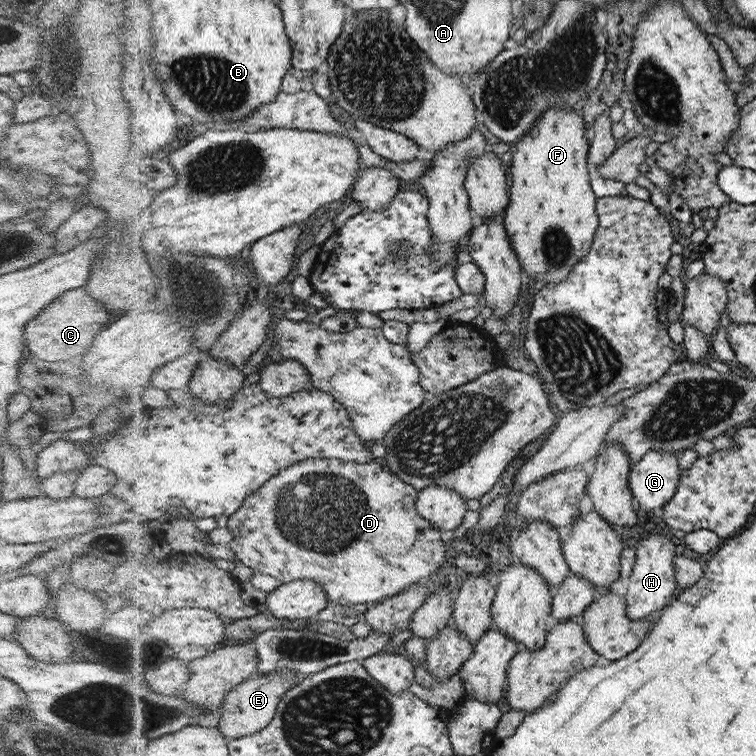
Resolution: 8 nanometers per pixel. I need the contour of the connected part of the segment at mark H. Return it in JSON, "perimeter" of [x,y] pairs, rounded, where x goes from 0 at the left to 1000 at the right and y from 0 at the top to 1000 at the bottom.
{"perimeter":[[[862,704],[847,712],[837,728],[840,729],[840,745],[831,762],[832,775],[827,787],[828,810],[832,819],[847,820],[862,812],[865,807],[876,806],[884,796],[884,791],[894,783],[894,775],[898,774],[892,770],[892,735],[894,735],[892,728],[894,725],[880,706]]]}

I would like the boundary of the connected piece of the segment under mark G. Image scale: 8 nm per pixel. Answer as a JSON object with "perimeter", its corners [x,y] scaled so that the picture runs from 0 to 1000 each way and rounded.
{"perimeter":[[[880,595],[857,597],[833,627],[835,651],[849,675],[858,679],[886,664],[897,649],[899,616],[894,601]]]}

